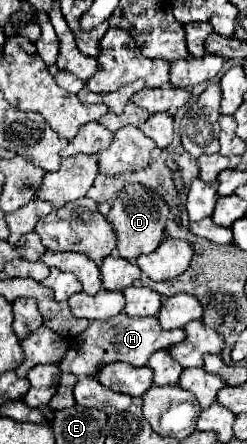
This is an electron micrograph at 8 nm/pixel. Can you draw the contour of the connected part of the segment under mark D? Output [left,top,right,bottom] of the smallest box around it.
[108,184,168,260]

